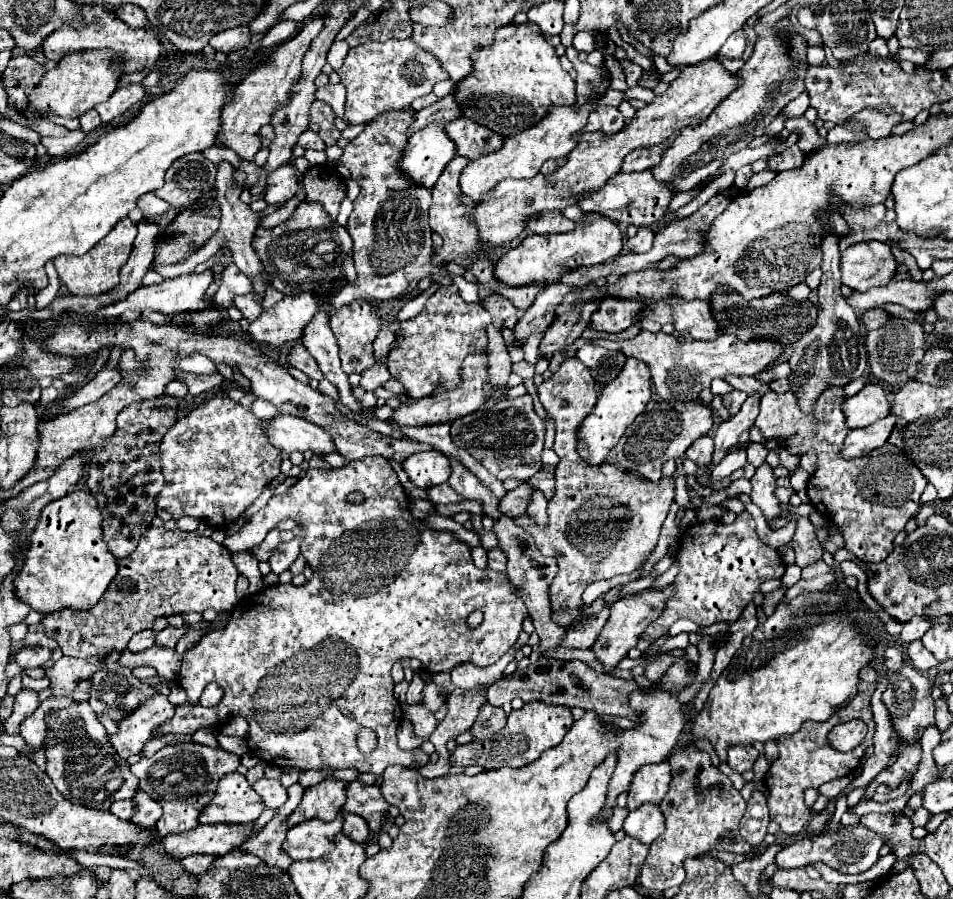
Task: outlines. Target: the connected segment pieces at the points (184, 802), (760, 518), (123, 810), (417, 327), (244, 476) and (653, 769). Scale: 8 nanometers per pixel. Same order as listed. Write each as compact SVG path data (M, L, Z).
M187 742L183 746L165 746L153 758L141 758L137 764L133 764L131 772L139 778L139 788L163 808L163 816L155 824L157 834L165 838L169 834L193 830L193 826L199 824L197 818L201 808L215 796L219 778L235 772L239 762L241 758L237 754Z
M753 503L746 504L746 510L754 518L757 535L763 543L779 550L782 546L791 541L791 538L795 532L794 522L789 522L786 526L778 530L770 530L765 517L757 505Z
M119 800L119 802L113 802L113 806L109 808L111 814L115 814L117 818L123 818L123 820L131 820L133 812L135 812L135 802L131 800Z
M441 288L437 290L429 300L427 300L427 306L423 308L423 312L419 316L415 316L413 320L407 320L401 324L401 330L399 334L403 336L399 348L391 350L389 352L389 358L387 358L387 366L389 366L389 372L391 376L395 376L405 388L407 388L407 394L411 398L423 398L427 394L431 394L435 390L437 384L441 386L457 386L457 382L461 382L459 374L461 374L461 364L465 360L465 356L475 350L475 348L481 348L487 344L487 324L491 322L491 316L489 312L483 308L483 306L477 306L477 304L467 304L459 292L455 290L449 290L449 288Z
M215 396L211 402L195 408L189 416L177 420L175 426L171 426L163 436L159 446L165 486L157 494L157 516L161 520L179 520L183 514L187 514L213 526L229 526L235 522L263 492L263 488L281 472L281 450L277 450L269 438L265 438L261 422L269 420L257 418L251 410L243 408L227 396Z
M667 760L659 764L641 766L641 770L637 770L629 786L627 808L635 810L645 802L659 804L669 790L669 782L671 782L671 766Z

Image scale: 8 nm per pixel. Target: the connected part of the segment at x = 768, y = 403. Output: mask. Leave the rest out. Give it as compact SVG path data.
M829 388L819 396L813 416L807 416L799 410L797 398L791 392L767 392L761 398L761 412L755 426L765 440L783 436L791 454L801 456L809 450L817 452L817 470L807 482L807 494L813 506L841 530L845 548L857 560L881 562L893 550L895 536L905 528L907 520L917 514L921 506L919 496L927 486L927 478L923 478L901 449L889 443L885 446L885 454L877 452L855 460L841 458L839 450L849 432L841 412L843 400L841 388Z

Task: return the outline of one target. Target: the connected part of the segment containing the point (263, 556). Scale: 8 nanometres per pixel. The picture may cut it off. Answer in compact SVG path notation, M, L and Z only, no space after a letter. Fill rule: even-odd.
M276 527L267 534L267 538L257 548L253 548L253 554L259 558L259 562L267 562L269 556L271 556L271 552L277 548L279 542L281 540L279 540L279 530Z

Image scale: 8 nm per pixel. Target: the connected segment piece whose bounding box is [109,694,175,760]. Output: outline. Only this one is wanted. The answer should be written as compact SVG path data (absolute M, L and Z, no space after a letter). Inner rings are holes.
M155 694L149 698L149 702L143 702L133 710L133 714L127 714L119 724L117 732L109 734L109 742L113 744L113 750L127 760L131 754L139 754L145 746L145 742L153 736L153 732L173 718L175 706L167 700L163 694Z

